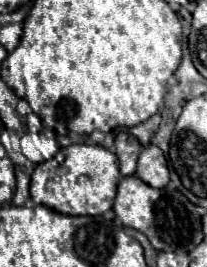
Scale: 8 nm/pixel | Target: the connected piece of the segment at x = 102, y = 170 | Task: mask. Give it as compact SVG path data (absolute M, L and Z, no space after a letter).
M70 145L50 161L36 165L30 195L36 205L46 205L64 215L102 215L112 209L120 181L118 157L100 145Z

